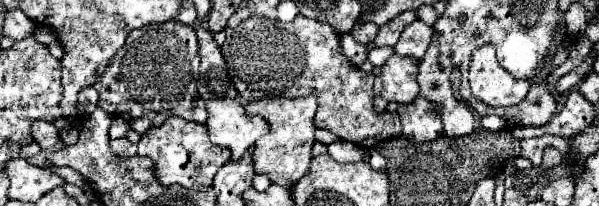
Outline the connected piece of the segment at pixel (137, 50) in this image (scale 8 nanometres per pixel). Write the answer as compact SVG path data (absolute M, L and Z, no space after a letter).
M168 21L164 25L144 25L128 33L126 43L120 47L120 53L112 57L112 65L108 65L100 81L96 81L94 89L98 91L98 97L100 97L98 107L108 111L114 117L126 119L128 123L138 117L148 117L154 125L162 125L168 117L174 117L174 115L186 121L206 123L208 111L196 89L198 65L200 65L200 57L198 57L198 41L196 41L194 27L178 21Z

